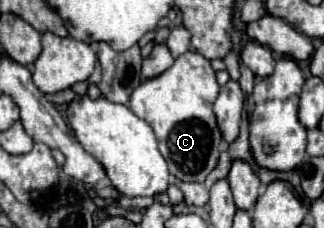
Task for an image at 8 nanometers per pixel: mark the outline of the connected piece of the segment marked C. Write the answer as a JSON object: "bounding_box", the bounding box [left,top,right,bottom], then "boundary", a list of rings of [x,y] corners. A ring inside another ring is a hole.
{"bounding_box":[129,52,221,182],"boundary":[[[185,52],[163,74],[141,82],[129,96],[129,108],[147,120],[157,136],[159,152],[169,164],[169,174],[181,182],[203,182],[217,166],[221,130],[215,122],[213,102],[219,94],[215,70],[197,52]]]}

